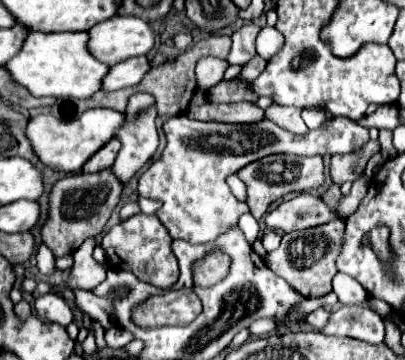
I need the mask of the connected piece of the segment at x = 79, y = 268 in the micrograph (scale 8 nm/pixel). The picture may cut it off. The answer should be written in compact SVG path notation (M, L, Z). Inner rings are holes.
M89 238L81 244L81 248L73 254L73 258L75 258L75 264L73 264L73 268L71 268L71 276L69 276L69 280L65 282L65 284L61 284L59 288L83 288L83 290L93 290L95 286L99 286L103 280L105 280L105 272L107 272L107 266L105 266L105 262L98 263L93 260L93 256L91 256L91 252L93 252L93 248L89 250L87 248L87 242L89 242Z

